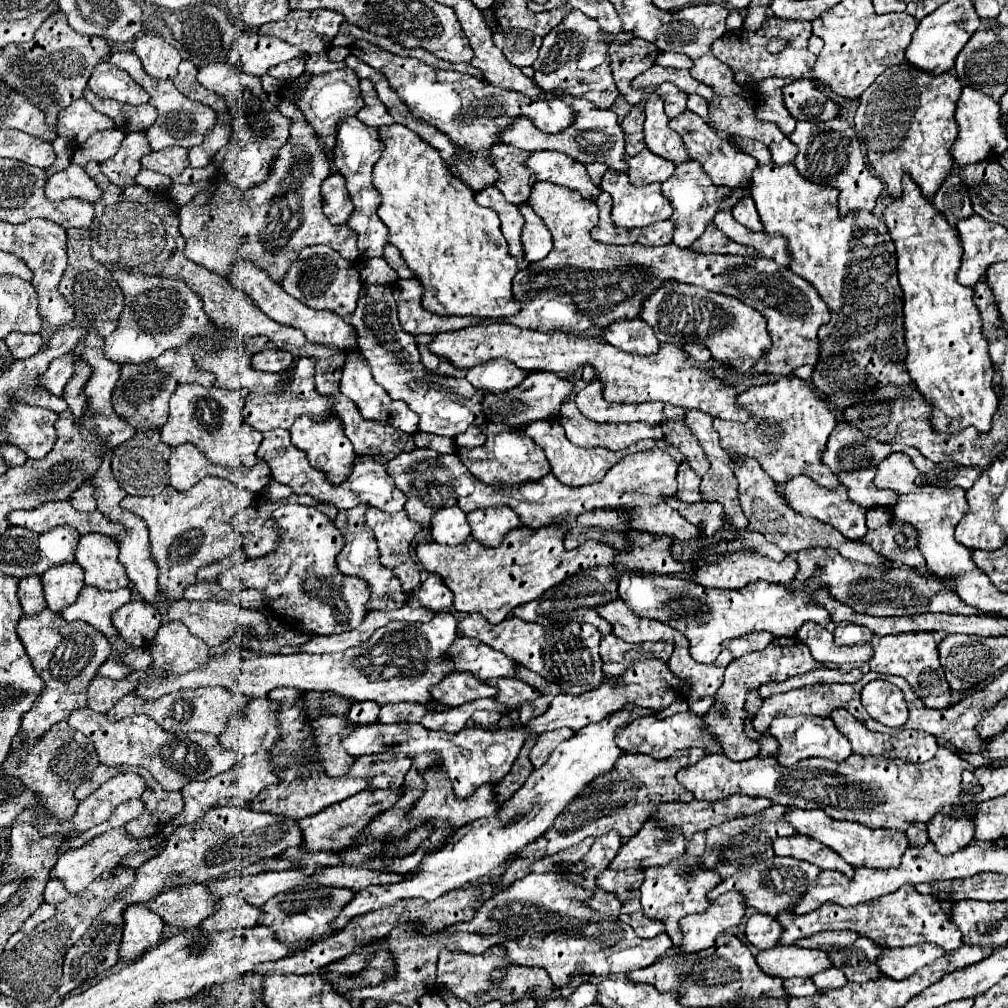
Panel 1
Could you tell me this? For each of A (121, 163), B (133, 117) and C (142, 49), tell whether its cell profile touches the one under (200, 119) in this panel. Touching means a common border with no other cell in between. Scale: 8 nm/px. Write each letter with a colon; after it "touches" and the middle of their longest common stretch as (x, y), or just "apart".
A: touches (148, 142)
B: touches (155, 118)
C: touches (148, 73)

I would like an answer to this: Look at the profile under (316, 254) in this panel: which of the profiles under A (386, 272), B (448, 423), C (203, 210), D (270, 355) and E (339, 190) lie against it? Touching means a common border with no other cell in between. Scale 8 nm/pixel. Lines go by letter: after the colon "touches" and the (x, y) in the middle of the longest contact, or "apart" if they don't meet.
A: touches (359, 274)
B: touches (356, 302)
C: touches (318, 244)
D: apart
E: apart

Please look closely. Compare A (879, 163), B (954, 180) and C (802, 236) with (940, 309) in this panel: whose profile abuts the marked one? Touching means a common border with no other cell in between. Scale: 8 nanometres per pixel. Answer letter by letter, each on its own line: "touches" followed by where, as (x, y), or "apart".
A: touches (915, 183)
B: touches (941, 214)
C: touches (902, 300)

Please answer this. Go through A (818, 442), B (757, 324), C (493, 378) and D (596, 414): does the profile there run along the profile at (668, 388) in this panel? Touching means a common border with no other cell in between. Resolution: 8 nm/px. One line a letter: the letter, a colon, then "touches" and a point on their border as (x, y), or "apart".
A: touches (737, 421)
B: touches (672, 344)
C: touches (505, 359)
D: touches (623, 402)

